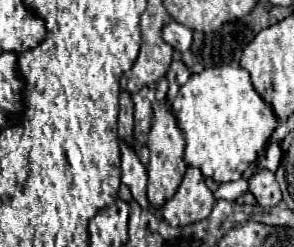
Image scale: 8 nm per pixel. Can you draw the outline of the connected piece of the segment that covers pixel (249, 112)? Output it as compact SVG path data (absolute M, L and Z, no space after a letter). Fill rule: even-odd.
M230 64L192 74L174 98L172 112L186 138L184 162L200 168L204 176L210 176L216 182L238 180L278 126L278 116L274 116L270 104L254 90L250 74L244 68Z

